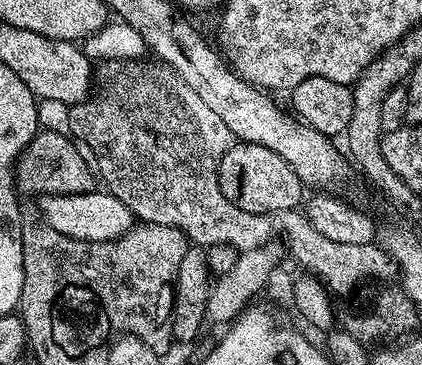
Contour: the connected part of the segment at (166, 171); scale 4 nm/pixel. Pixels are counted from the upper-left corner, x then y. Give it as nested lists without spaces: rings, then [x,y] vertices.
[[[109,59],[98,67],[97,78],[97,89],[94,93],[66,111],[66,129],[76,143],[86,147],[89,154],[91,149],[90,157],[102,185],[113,196],[117,196],[117,200],[126,204],[140,223],[152,222],[177,228],[185,235],[188,243],[196,246],[206,248],[213,244],[229,244],[240,252],[256,250],[258,246],[274,243],[279,240],[275,238],[283,237],[287,241],[288,252],[307,269],[304,271],[313,272],[314,277],[335,296],[342,290],[353,289],[366,278],[390,279],[387,277],[391,270],[393,274],[391,256],[374,241],[369,244],[337,244],[337,240],[328,240],[326,236],[321,236],[321,232],[313,228],[306,213],[254,214],[242,211],[226,199],[218,182],[220,164],[225,153],[229,152],[237,140],[233,132],[229,132],[229,127],[198,98],[197,92],[193,92],[193,88],[189,88],[189,84],[185,84],[185,80],[181,80],[181,76],[177,76],[172,68],[158,60]]]

